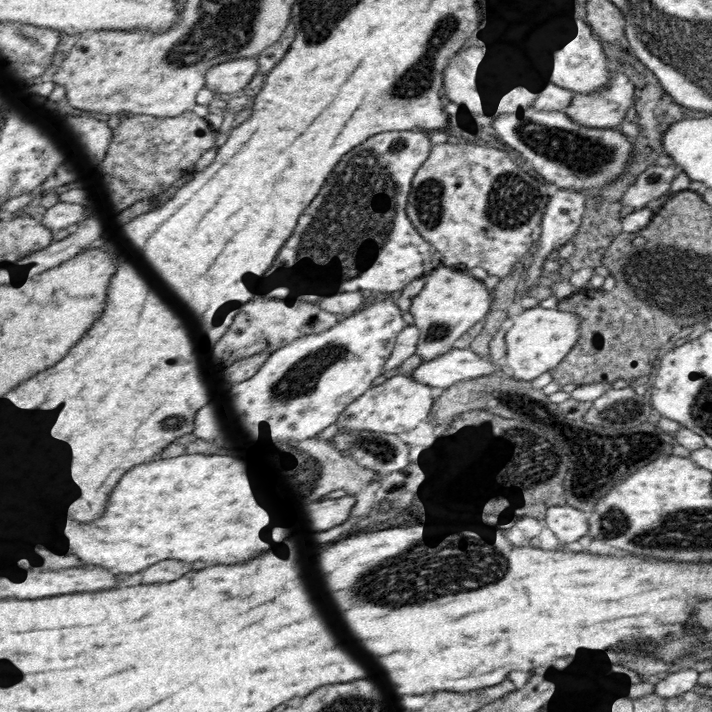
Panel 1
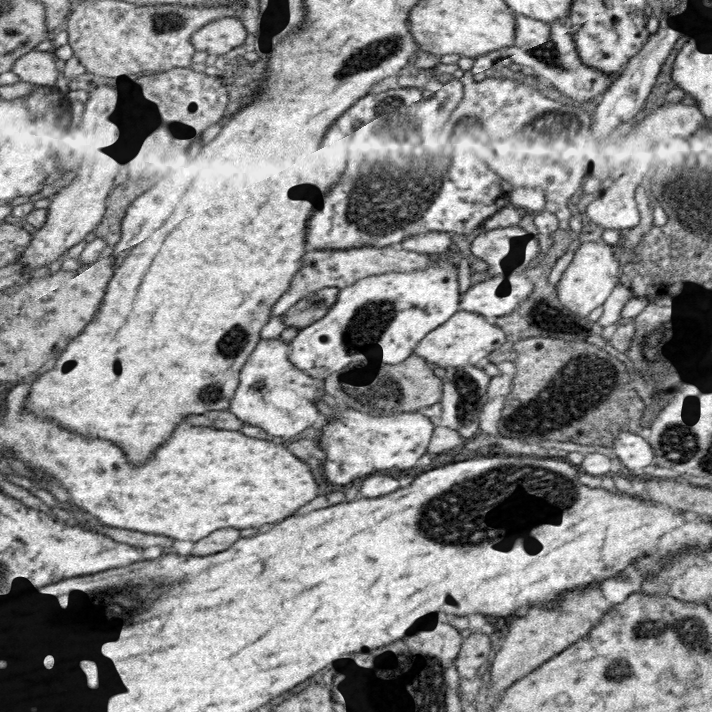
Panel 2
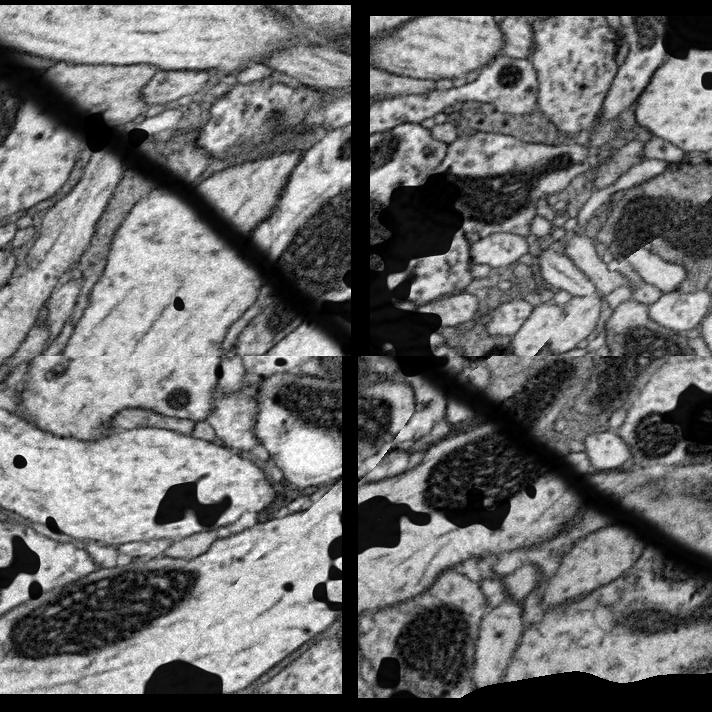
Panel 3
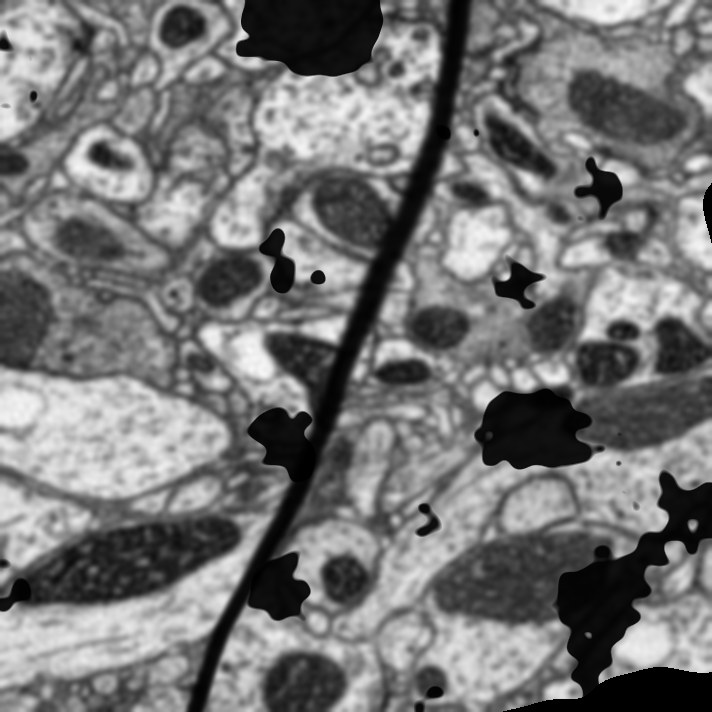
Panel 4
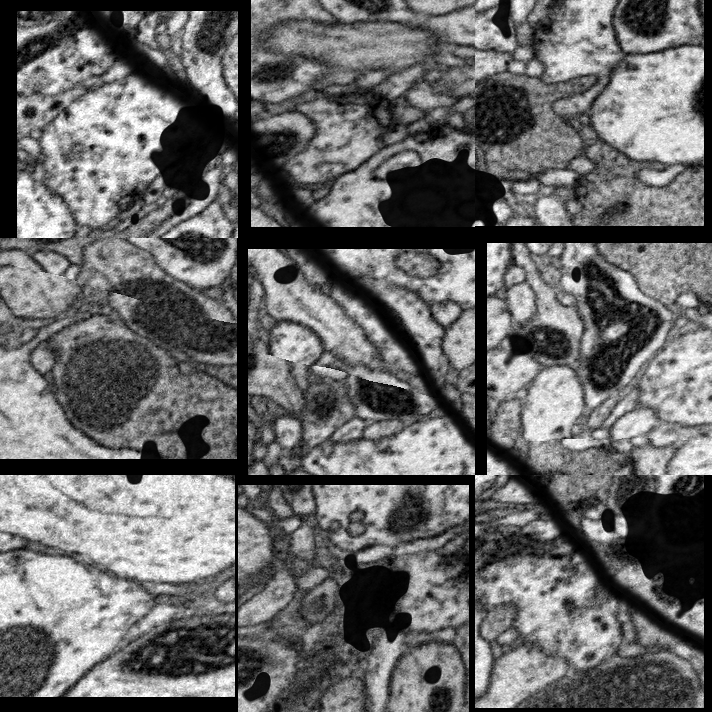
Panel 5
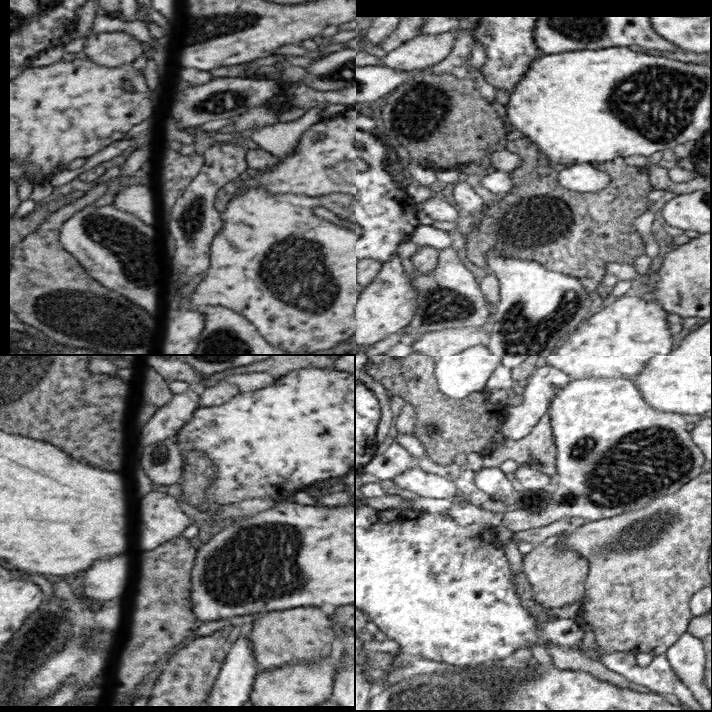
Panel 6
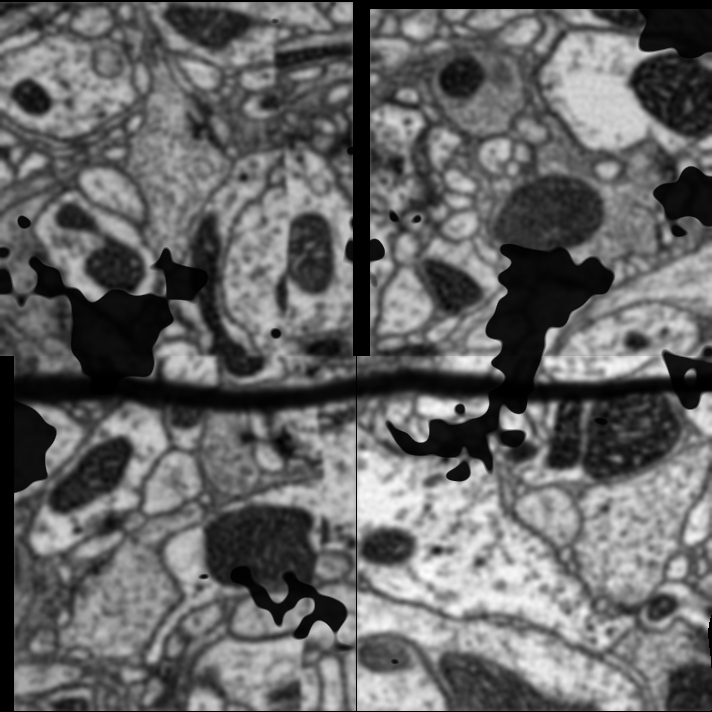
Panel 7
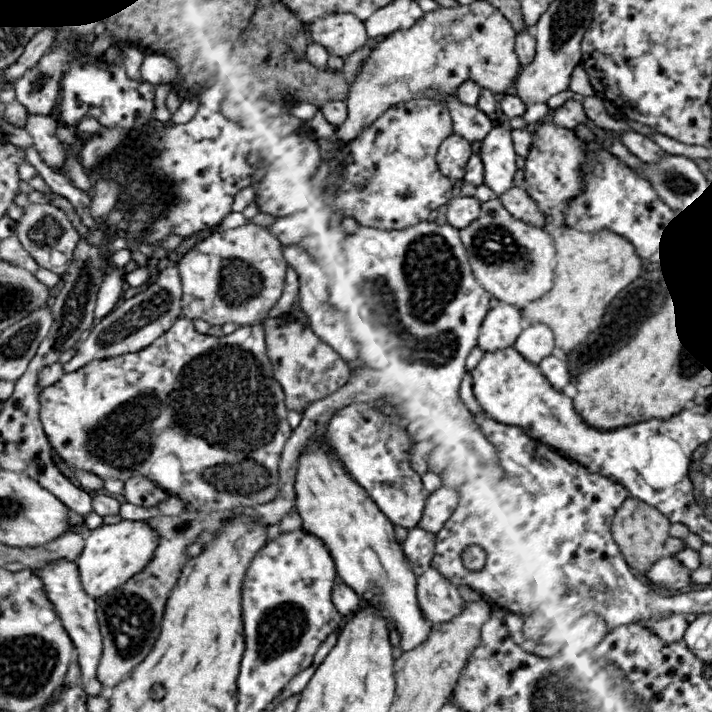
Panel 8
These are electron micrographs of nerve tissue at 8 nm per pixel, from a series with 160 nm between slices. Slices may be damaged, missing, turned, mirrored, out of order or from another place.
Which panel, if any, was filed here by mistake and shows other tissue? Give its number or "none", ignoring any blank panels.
8

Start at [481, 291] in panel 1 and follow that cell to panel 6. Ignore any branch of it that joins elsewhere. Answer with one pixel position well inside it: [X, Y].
[383, 310]

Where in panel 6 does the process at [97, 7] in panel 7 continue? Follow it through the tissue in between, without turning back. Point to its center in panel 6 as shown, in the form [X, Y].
[113, 49]

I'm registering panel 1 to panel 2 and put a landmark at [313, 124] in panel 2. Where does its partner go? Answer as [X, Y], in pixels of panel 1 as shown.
[312, 166]

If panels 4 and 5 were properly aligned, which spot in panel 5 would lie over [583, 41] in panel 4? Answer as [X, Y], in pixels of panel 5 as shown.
[663, 177]

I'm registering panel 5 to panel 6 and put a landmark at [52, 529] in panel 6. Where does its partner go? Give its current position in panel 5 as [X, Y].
[143, 542]

